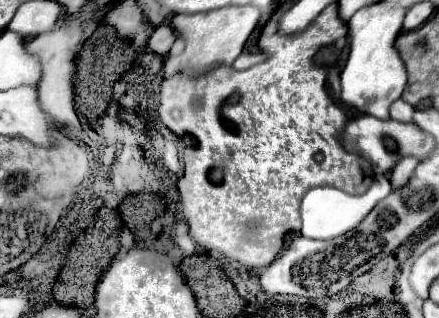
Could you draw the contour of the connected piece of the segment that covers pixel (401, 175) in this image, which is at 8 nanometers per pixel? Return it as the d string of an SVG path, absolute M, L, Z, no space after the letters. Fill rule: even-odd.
M412 156L402 158L402 160L394 166L394 170L392 170L392 174L390 174L390 182L392 182L392 186L400 186L400 184L404 186L404 184L408 182L410 174L414 172L416 164L418 164L418 160L414 160Z

